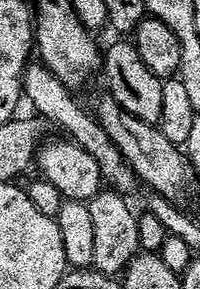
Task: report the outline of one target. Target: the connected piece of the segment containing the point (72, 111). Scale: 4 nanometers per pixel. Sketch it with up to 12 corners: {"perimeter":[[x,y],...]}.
{"perimeter":[[28,65],[34,113],[97,160],[104,183],[132,196],[139,177],[99,119],[52,70]]}

